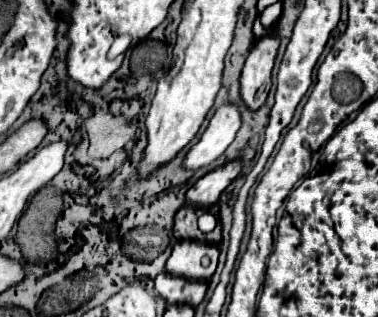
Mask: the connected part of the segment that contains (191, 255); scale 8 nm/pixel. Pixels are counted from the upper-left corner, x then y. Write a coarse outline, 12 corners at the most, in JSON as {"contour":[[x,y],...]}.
{"contour":[[178,242],[164,272],[208,282],[216,270],[216,246]]}

